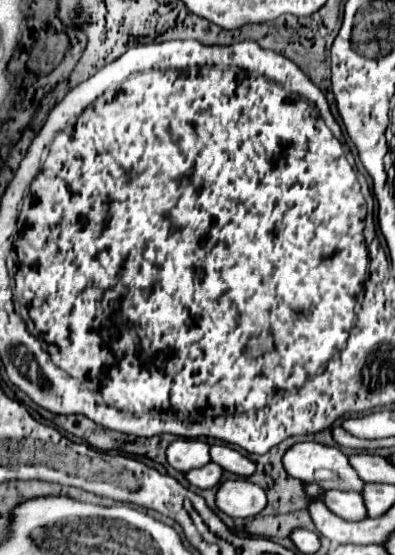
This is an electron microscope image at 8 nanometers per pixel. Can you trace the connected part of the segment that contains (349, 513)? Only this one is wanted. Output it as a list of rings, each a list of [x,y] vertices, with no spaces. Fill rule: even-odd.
[[[327,491],[325,505],[329,507],[329,511],[347,521],[359,521],[367,517],[363,495],[355,491]]]

